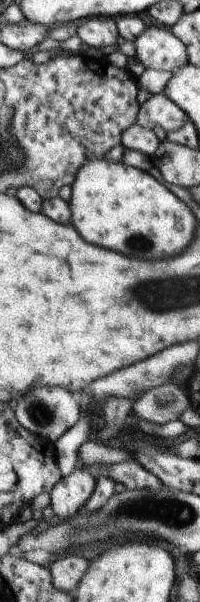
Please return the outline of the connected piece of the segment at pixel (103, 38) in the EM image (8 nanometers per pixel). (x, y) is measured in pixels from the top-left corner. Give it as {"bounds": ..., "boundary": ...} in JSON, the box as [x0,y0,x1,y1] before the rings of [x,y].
{"bounds":[74,17,119,49],"boundary":[[[111,17],[80,19],[74,27],[80,40],[94,48],[109,49],[109,46],[117,43],[116,39],[119,37],[115,18]]]}

